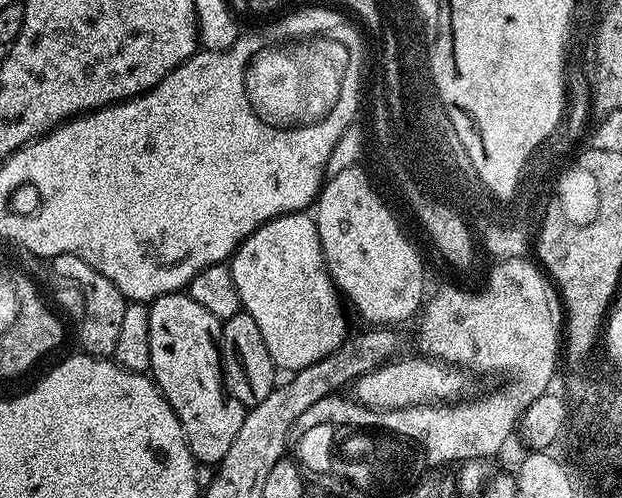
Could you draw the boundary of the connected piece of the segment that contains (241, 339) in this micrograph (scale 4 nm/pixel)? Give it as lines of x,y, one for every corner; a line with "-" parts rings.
245,310
222,320
219,346
223,364
223,386
228,396
241,401
247,409
265,401
265,397
269,397
271,390
277,386
277,368
273,357
269,357
269,349
265,349
265,337
261,337
261,328
257,326
257,321
253,321
253,317
249,317

